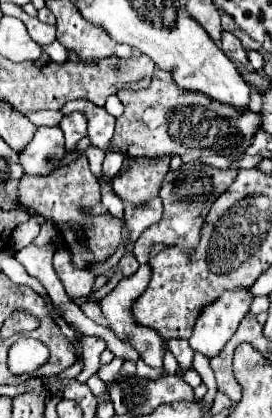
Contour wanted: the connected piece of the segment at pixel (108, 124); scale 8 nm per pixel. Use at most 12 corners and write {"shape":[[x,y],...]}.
{"shape":[[71,100],[63,114],[87,116],[93,146],[109,150],[115,118],[87,100]]}

